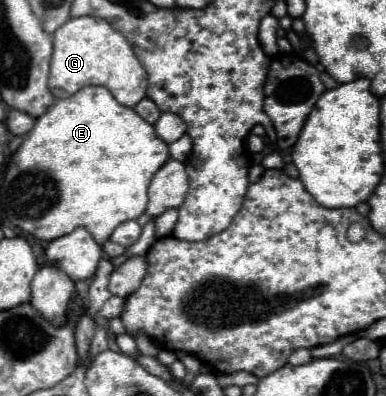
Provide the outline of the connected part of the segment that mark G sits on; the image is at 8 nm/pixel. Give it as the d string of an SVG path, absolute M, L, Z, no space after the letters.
M91 16L69 18L55 34L49 36L53 40L53 58L51 72L47 74L47 86L55 98L67 98L85 86L105 86L119 104L129 108L145 98L145 68L137 60L127 38L109 26L109 22Z

